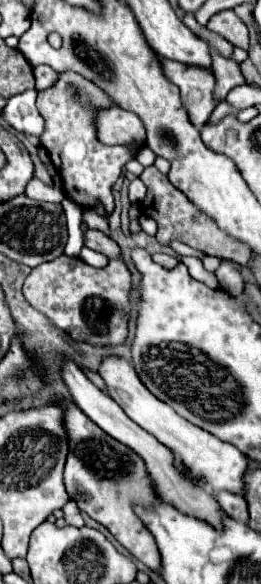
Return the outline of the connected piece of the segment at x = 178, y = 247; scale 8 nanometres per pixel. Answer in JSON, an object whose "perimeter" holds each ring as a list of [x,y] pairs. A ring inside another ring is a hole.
{"perimeter":[[[170,242],[168,246],[170,246],[176,254],[184,254],[184,256],[198,256],[198,258],[204,258],[204,256],[206,256],[204,252],[198,252],[198,250],[194,250],[194,248],[186,246],[184,242]]]}

